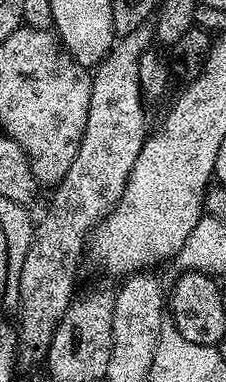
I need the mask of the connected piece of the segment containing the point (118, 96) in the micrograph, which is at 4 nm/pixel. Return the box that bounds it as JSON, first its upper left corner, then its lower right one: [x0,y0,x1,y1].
[16,24,151,366]

